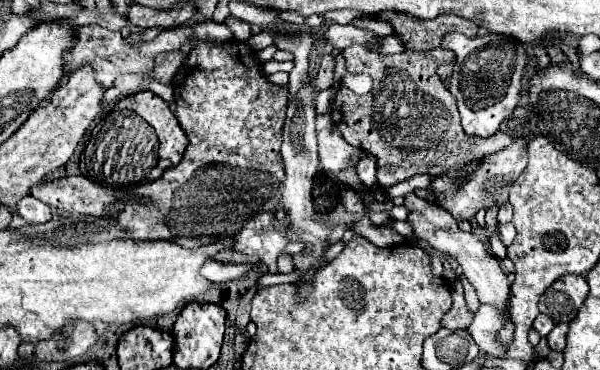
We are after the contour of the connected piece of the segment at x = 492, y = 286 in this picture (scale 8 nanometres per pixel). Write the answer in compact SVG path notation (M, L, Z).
M407 194L403 206L407 208L407 222L411 224L415 238L427 242L431 248L435 248L439 252L447 252L453 258L457 258L459 266L463 268L463 274L475 286L479 302L481 304L489 304L489 306L493 306L495 310L501 312L501 318L503 318L505 324L497 332L497 342L501 346L509 346L509 342L513 340L513 332L515 332L513 322L509 320L509 314L507 314L507 308L509 308L509 282L507 282L507 276L501 270L497 258L491 254L489 246L481 240L479 234L461 232L457 222L453 220L453 216L449 212L445 212L443 208L439 208L439 206L427 202L427 200L423 200L423 198L415 196L415 194Z

